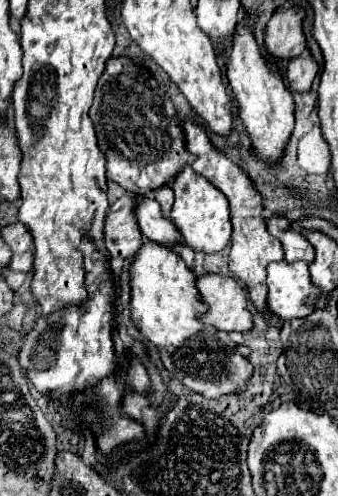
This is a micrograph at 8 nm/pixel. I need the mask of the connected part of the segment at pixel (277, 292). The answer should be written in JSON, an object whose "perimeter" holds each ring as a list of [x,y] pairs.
{"perimeter":[[[277,261],[267,267],[269,309],[283,321],[307,317],[315,311],[321,289],[311,281],[307,261]]]}

